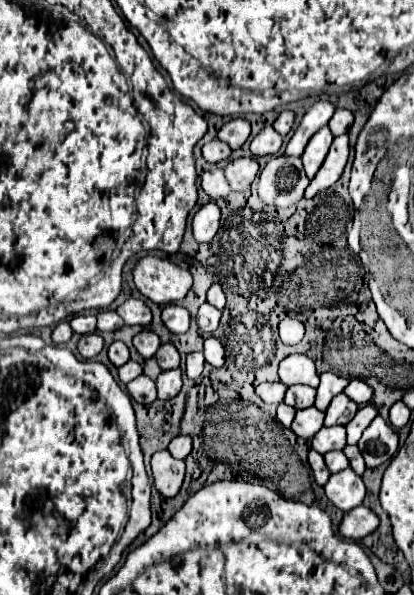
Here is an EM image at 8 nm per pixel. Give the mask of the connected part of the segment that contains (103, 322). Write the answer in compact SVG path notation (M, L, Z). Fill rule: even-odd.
M101 310L97 314L97 330L99 332L105 332L105 330L115 332L121 326L123 326L123 318L117 312L113 312L113 310Z

